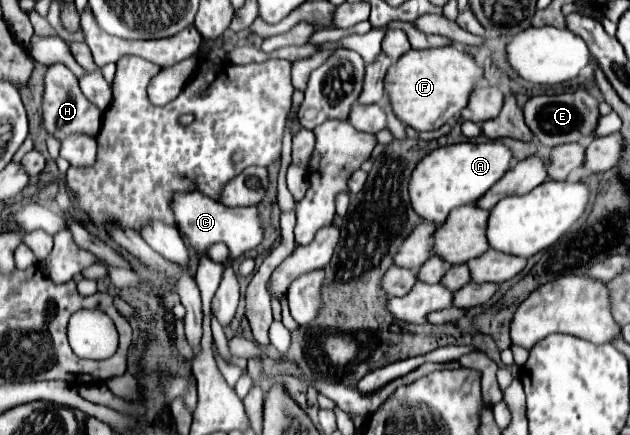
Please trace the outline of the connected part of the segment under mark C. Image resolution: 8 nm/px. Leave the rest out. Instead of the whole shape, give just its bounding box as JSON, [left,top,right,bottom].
[172,194,264,264]

